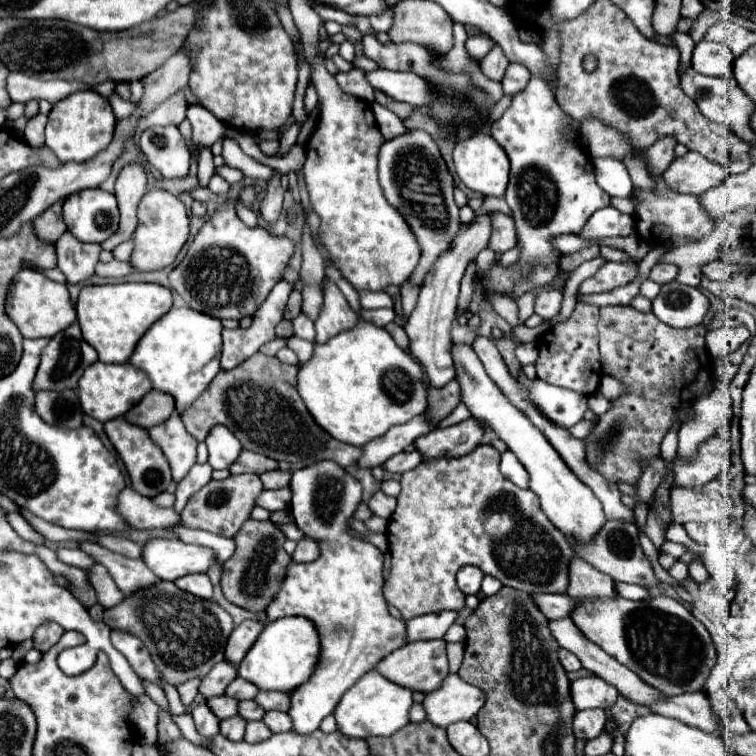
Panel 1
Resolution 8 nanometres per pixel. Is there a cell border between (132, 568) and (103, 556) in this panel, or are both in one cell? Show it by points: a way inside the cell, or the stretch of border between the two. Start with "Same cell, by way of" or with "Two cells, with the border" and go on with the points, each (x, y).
Same cell, by way of (124, 570)

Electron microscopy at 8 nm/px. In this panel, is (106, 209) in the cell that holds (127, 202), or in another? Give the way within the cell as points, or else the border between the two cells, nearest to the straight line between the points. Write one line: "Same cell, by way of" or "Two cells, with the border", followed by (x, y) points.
Two cells, with the border (100, 244), (107, 241), (112, 235), (115, 235), (119, 227), (119, 209), (116, 196), (113, 193)

